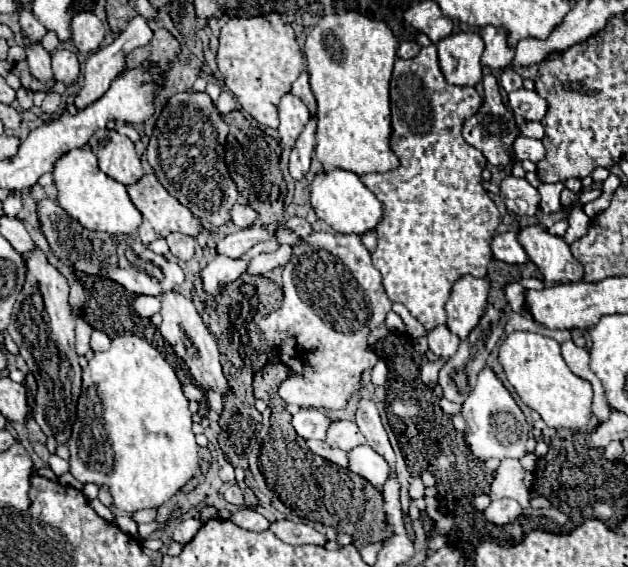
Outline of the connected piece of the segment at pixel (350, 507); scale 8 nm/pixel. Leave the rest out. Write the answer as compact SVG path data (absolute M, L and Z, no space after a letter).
M266 364L260 372L254 374L254 396L262 398L272 410L270 416L270 434L260 448L260 470L266 478L268 488L286 504L286 480L288 480L288 508L292 508L300 518L308 518L312 522L326 524L336 532L344 532L352 536L356 548L364 548L366 544L380 542L390 536L384 526L384 510L382 510L382 494L358 474L350 474L346 468L334 466L328 460L306 450L304 440L290 426L290 414L286 412L284 400L278 396L280 382L290 374L284 364Z

